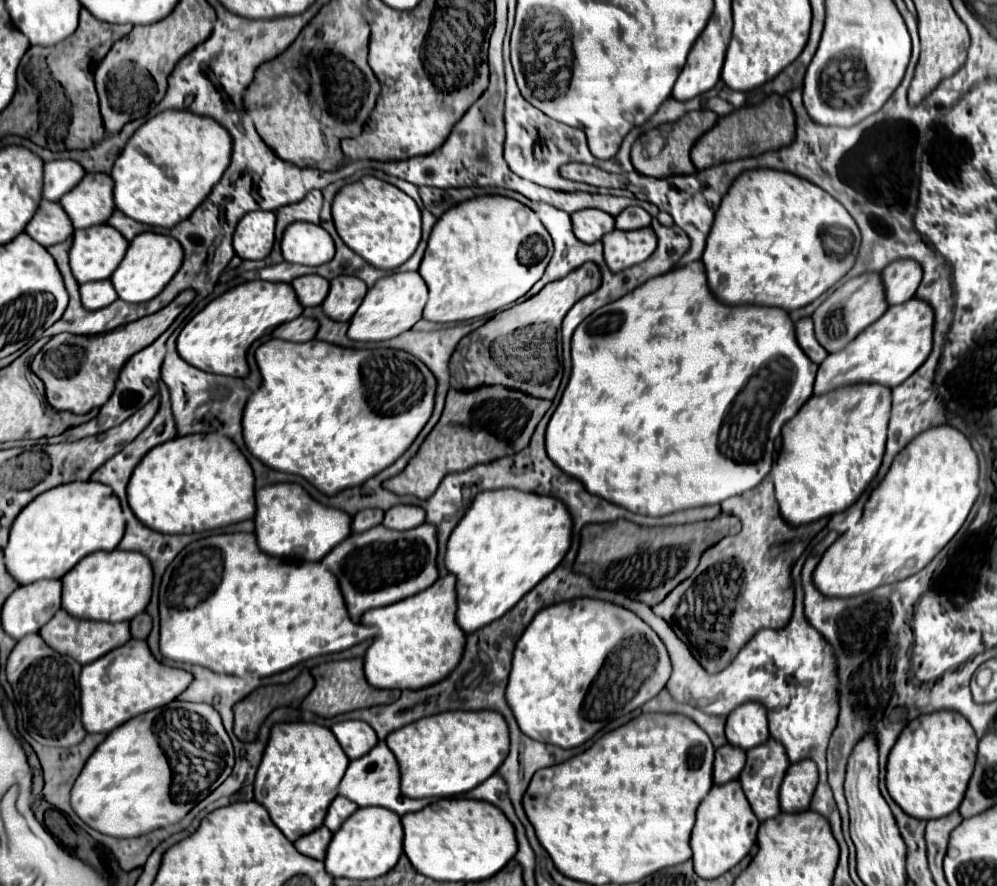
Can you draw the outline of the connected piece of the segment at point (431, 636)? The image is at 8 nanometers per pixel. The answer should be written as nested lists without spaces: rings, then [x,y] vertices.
[[[447,574],[431,588],[395,602],[391,606],[367,610],[363,624],[375,626],[377,636],[365,654],[365,676],[375,688],[419,690],[441,682],[459,664],[465,650],[465,632],[455,622],[457,578]]]

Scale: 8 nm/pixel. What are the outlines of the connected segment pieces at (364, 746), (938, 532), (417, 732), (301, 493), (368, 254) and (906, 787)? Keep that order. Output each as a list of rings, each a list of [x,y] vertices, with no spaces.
[[[345,720],[345,722],[337,722],[331,726],[335,738],[339,740],[343,752],[355,760],[365,756],[375,744],[377,744],[377,736],[375,730],[369,724],[363,724],[361,720]]]
[[[949,424],[935,426],[915,436],[893,460],[883,482],[871,492],[858,524],[851,526],[827,548],[813,572],[815,586],[825,596],[859,596],[877,586],[905,580],[923,570],[931,558],[959,532],[979,496],[979,460],[969,438]]]
[[[453,710],[407,724],[391,732],[385,742],[399,762],[405,796],[447,798],[473,790],[497,772],[509,754],[509,728],[505,718],[493,710]]]
[[[271,484],[257,490],[255,534],[259,548],[269,556],[287,556],[297,560],[323,560],[335,544],[351,534],[351,516],[313,500],[299,484]]]
[[[363,176],[337,192],[333,200],[333,222],[341,240],[363,260],[381,270],[395,270],[401,266],[413,256],[421,240],[419,206],[397,186],[375,176]]]
[[[937,710],[919,716],[903,728],[889,752],[887,790],[891,798],[913,818],[933,820],[951,814],[959,808],[973,774],[977,742],[971,724],[955,710]]]

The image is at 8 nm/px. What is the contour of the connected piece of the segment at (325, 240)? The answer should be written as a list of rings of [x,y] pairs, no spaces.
[[[289,224],[281,240],[281,252],[287,262],[319,266],[331,260],[335,246],[331,236],[315,224]]]

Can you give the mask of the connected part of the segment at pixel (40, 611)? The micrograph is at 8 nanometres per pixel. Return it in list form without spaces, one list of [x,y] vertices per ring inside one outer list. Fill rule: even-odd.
[[[39,580],[19,586],[3,604],[3,630],[15,640],[39,632],[61,608],[61,586],[61,580]]]

